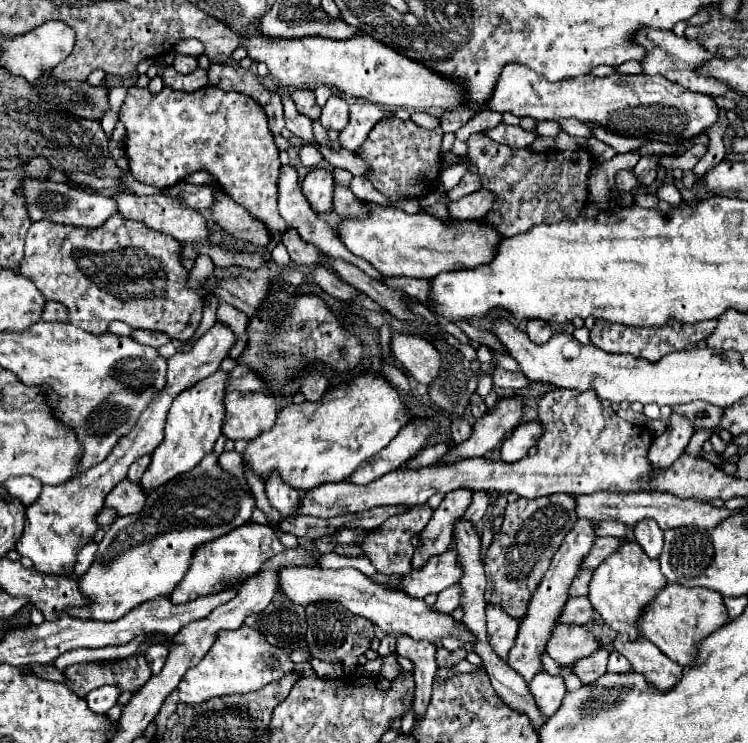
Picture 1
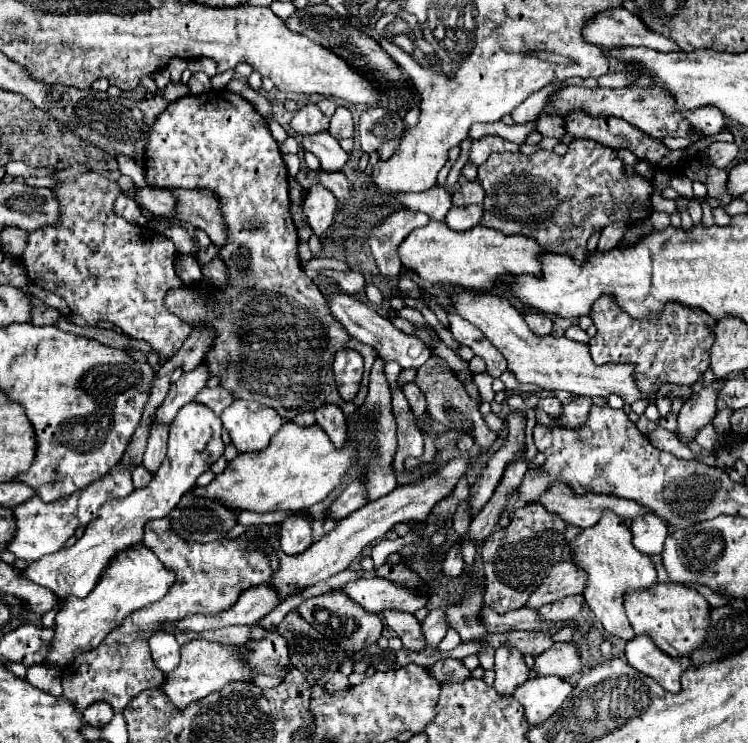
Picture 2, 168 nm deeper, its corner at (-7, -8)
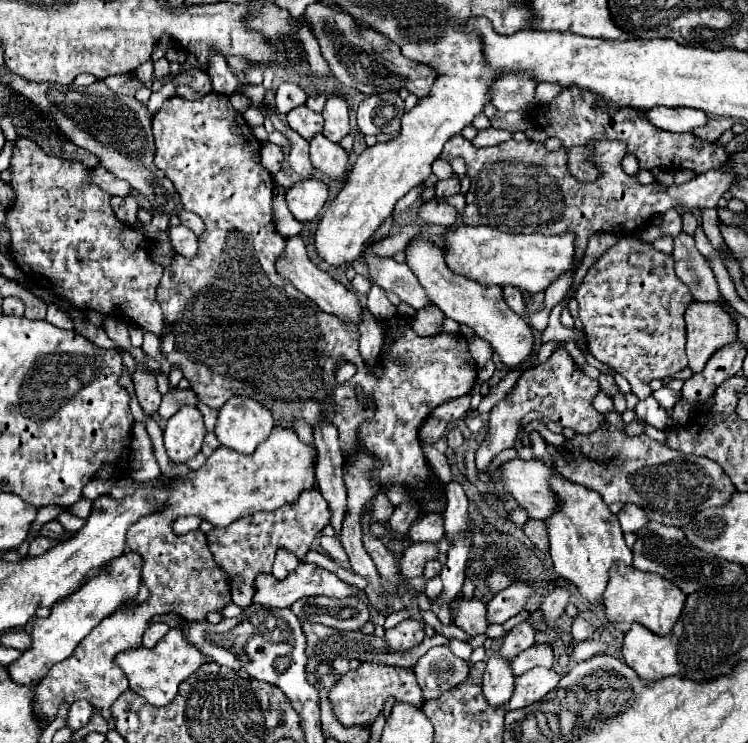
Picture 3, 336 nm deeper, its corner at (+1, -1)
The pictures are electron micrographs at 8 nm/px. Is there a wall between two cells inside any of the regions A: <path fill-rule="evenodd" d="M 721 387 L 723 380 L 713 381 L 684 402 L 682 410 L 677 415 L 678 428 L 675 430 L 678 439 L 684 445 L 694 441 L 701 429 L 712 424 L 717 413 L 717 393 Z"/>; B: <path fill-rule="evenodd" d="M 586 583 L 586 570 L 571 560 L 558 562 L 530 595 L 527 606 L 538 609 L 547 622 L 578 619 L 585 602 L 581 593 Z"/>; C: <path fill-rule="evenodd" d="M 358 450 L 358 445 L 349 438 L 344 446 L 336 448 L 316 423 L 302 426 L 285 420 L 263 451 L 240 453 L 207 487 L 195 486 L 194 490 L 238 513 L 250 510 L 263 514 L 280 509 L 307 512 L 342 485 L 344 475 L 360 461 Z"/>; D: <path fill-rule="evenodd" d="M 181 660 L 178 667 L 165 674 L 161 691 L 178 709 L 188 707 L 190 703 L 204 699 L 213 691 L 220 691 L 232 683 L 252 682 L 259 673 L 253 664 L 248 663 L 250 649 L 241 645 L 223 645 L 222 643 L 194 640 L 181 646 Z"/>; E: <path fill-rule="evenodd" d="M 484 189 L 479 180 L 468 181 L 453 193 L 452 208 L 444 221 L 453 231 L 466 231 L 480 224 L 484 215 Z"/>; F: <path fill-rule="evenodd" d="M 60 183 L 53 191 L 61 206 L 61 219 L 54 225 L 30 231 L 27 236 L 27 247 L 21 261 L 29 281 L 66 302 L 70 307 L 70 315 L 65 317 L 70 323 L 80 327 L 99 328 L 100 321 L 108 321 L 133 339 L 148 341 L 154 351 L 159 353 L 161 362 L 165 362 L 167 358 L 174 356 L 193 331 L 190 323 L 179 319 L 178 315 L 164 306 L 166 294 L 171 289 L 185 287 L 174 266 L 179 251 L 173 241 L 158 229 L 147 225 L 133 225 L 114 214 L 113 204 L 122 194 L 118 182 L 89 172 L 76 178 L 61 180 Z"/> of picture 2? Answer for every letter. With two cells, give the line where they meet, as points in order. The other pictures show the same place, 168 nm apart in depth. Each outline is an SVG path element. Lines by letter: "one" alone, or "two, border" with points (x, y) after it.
A: one
B: two, border (580, 594), (559, 598), (544, 604), (539, 610)
C: one
D: one
E: two, border (482, 204), (467, 204), (453, 206)
F: one

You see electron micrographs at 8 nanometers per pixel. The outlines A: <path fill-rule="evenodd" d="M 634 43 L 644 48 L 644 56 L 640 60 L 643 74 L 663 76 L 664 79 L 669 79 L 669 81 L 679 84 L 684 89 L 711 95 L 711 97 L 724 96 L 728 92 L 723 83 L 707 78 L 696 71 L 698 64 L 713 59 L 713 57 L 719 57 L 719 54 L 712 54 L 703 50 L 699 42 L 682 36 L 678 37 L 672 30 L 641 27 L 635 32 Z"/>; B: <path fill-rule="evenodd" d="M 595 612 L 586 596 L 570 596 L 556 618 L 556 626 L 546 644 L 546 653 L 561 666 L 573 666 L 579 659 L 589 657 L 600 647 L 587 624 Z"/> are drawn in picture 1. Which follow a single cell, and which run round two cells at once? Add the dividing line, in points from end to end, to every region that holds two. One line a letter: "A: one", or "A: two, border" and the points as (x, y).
A: one
B: two, border (556, 624), (568, 623), (586, 626)

